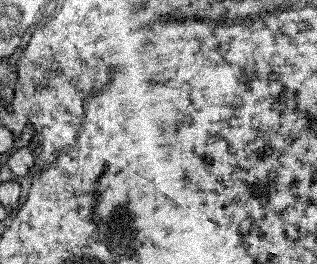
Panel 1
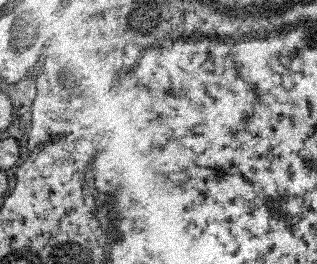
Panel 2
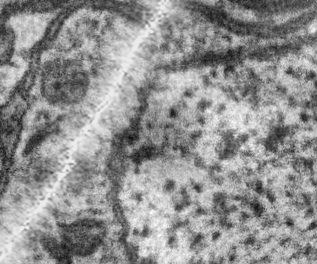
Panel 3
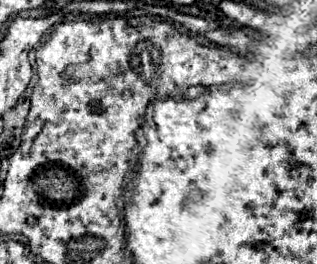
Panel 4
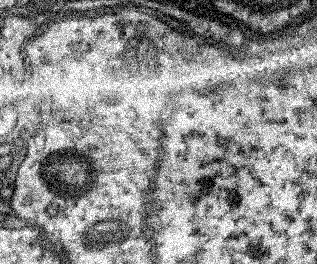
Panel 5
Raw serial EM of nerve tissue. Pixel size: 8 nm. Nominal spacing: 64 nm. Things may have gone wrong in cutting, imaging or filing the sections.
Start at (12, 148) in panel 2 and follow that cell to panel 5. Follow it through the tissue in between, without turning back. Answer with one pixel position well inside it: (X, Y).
(0, 160)

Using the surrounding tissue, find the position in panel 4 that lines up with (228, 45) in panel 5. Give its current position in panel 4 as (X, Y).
(235, 52)

